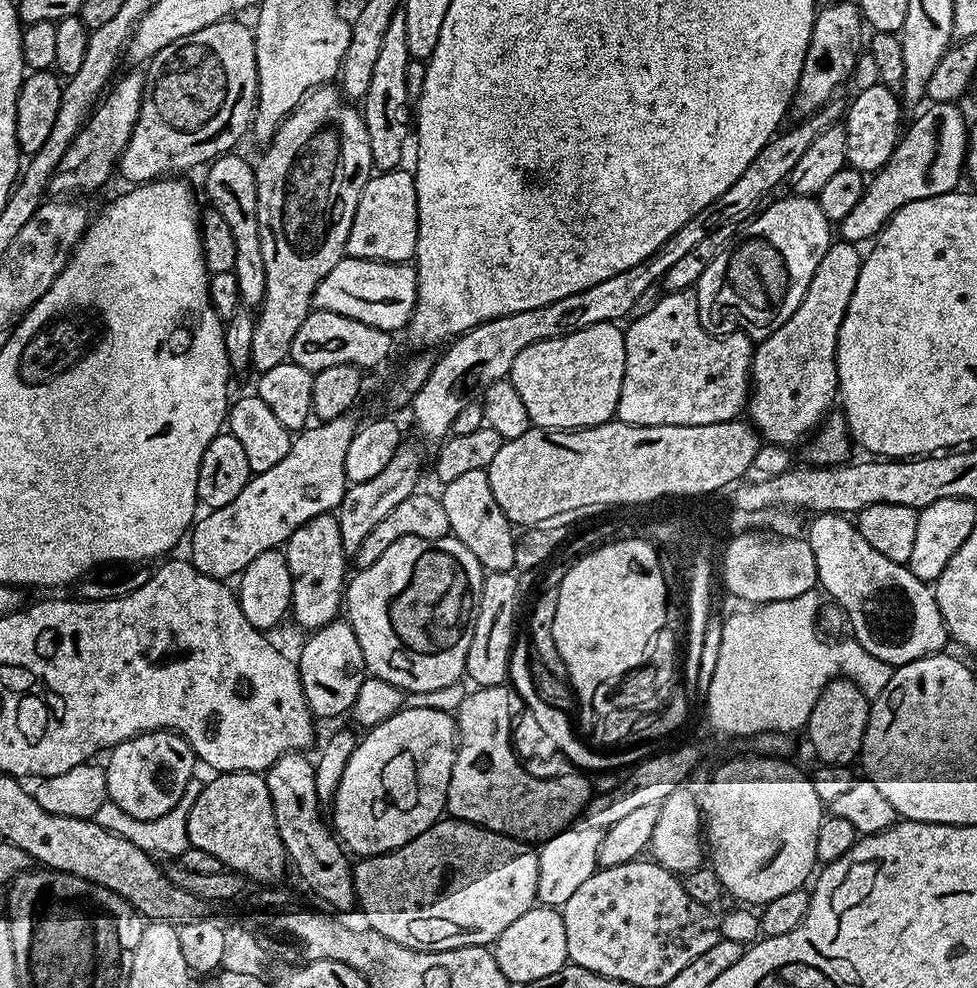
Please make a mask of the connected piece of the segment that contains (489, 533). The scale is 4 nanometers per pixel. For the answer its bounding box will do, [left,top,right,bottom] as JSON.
[439,469,516,572]

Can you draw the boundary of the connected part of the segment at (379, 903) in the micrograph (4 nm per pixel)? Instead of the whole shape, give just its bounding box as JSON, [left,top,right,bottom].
[352,818,539,952]

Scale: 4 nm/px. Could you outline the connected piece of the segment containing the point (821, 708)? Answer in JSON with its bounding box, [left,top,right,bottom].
[806,678,870,765]

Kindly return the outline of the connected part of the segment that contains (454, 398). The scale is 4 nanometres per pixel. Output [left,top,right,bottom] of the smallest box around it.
[411,211,713,446]

